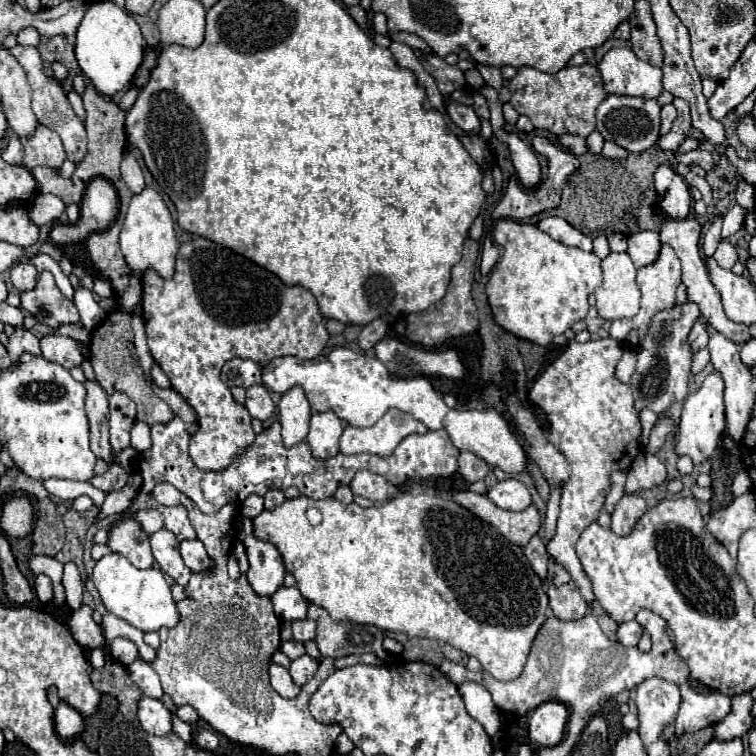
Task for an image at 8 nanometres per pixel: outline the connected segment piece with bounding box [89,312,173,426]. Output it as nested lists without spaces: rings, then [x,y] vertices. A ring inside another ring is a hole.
[[[111,312],[109,318],[93,330],[91,340],[91,366],[97,374],[97,382],[105,388],[107,394],[119,390],[125,392],[135,404],[137,404],[137,420],[143,420],[145,424],[153,426],[157,422],[167,424],[173,420],[173,412],[169,404],[165,404],[149,386],[145,374],[141,372],[141,364],[137,360],[135,344],[133,344],[133,330],[131,330],[131,314],[127,312]]]

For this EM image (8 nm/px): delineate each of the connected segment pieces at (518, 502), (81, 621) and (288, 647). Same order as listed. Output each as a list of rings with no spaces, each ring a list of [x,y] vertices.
[[[503,480],[497,482],[489,492],[487,492],[489,500],[493,504],[497,504],[503,510],[525,510],[531,505],[531,492],[519,480]]]
[[[83,606],[81,610],[73,612],[73,616],[71,616],[67,626],[69,626],[73,638],[83,648],[101,648],[101,650],[105,650],[107,640],[103,636],[101,626],[93,620],[93,610],[89,606]]]
[[[289,640],[289,642],[283,642],[281,644],[281,652],[289,658],[289,660],[295,660],[299,656],[305,654],[305,646],[301,642],[295,642],[295,640]]]

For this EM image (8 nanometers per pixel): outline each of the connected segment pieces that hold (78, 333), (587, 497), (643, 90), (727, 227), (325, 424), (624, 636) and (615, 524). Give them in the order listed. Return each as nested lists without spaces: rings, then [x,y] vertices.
[[[67,324],[67,326],[61,326],[57,332],[59,332],[61,336],[69,336],[69,338],[73,338],[75,342],[83,344],[85,348],[89,346],[89,340],[91,340],[91,332],[89,332],[87,328],[83,328],[81,324]]]
[[[613,338],[591,340],[585,344],[569,340],[567,350],[551,366],[547,366],[529,390],[529,398],[547,414],[549,442],[553,442],[571,464],[571,476],[563,484],[557,532],[551,540],[547,540],[547,552],[555,562],[565,566],[587,604],[593,604],[595,596],[591,580],[573,546],[581,530],[597,518],[609,490],[609,474],[613,470],[627,470],[641,452],[637,440],[641,424],[633,408],[631,388],[615,378],[615,366],[621,354],[623,346]]]
[[[629,48],[609,50],[597,68],[609,94],[659,98],[663,92],[661,68],[639,60]]]
[[[735,204],[735,206],[723,216],[723,232],[721,232],[721,238],[723,238],[723,240],[725,240],[727,236],[735,234],[735,232],[743,226],[743,214],[745,214],[745,210],[743,210],[739,204]]]
[[[321,412],[311,416],[311,428],[307,434],[307,444],[311,446],[311,456],[317,460],[327,460],[339,454],[339,438],[343,434],[341,420],[333,412]]]
[[[631,620],[631,622],[623,622],[621,626],[619,626],[619,630],[617,630],[617,638],[619,638],[619,642],[623,644],[623,646],[637,646],[639,644],[639,640],[641,640],[641,626],[635,622],[635,620]]]
[[[625,494],[611,514],[611,530],[619,536],[625,536],[633,530],[637,518],[647,510],[645,500],[639,494]]]

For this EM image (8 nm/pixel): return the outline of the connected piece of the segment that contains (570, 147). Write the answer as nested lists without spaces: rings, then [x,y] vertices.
[[[563,134],[563,136],[559,136],[559,138],[557,138],[557,144],[559,144],[561,148],[565,148],[567,152],[575,154],[575,156],[587,152],[587,148],[585,148],[585,140],[579,138],[579,136],[573,136],[573,134]]]

